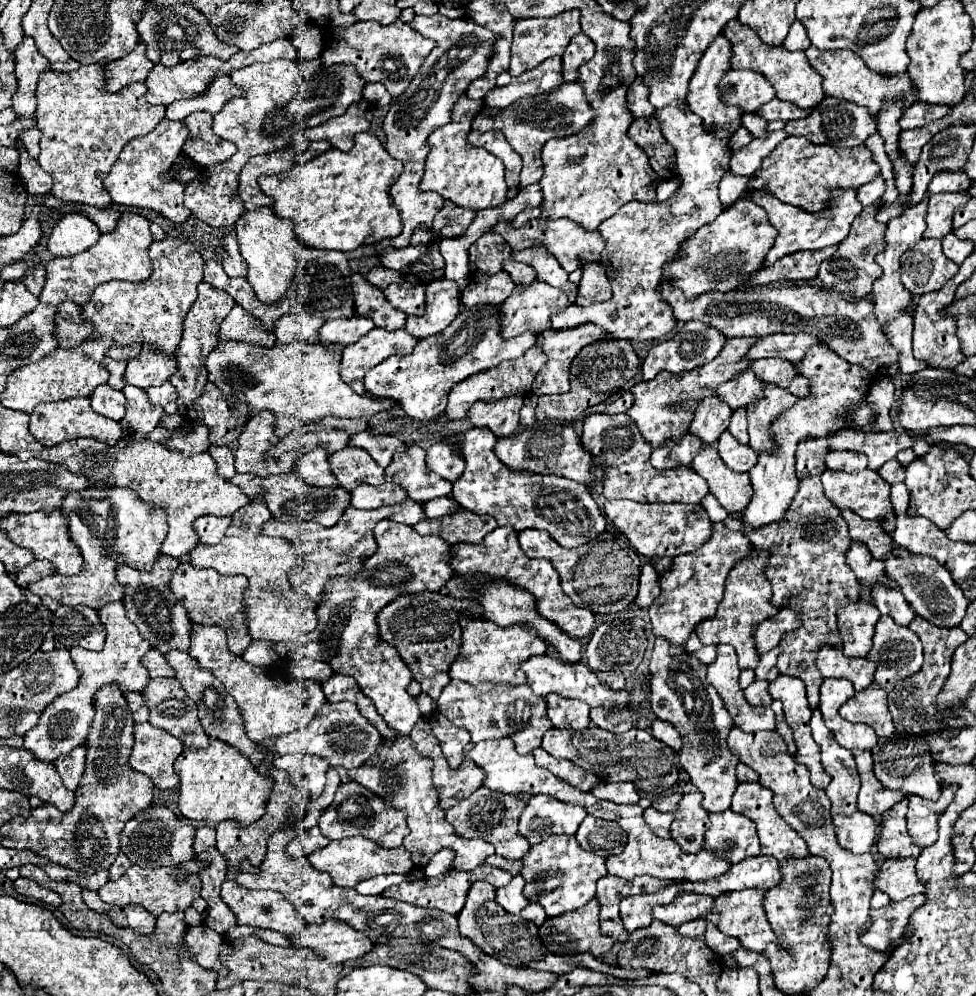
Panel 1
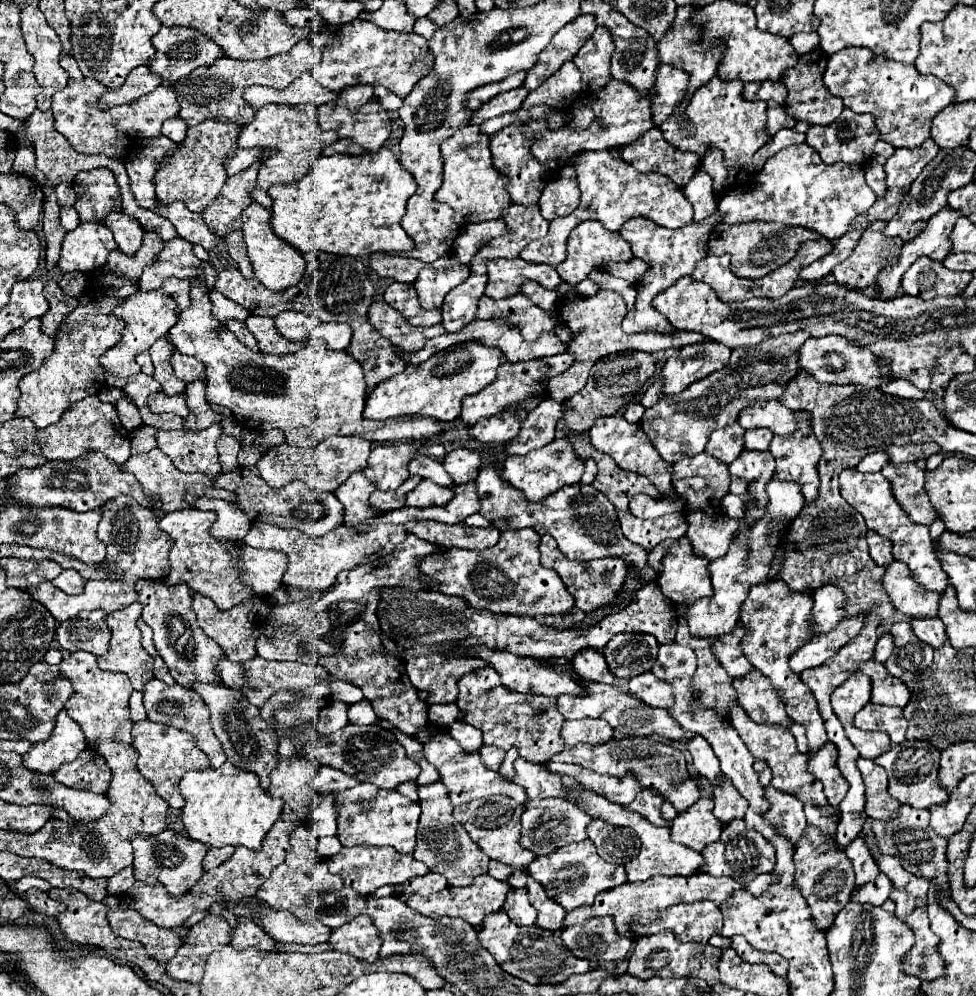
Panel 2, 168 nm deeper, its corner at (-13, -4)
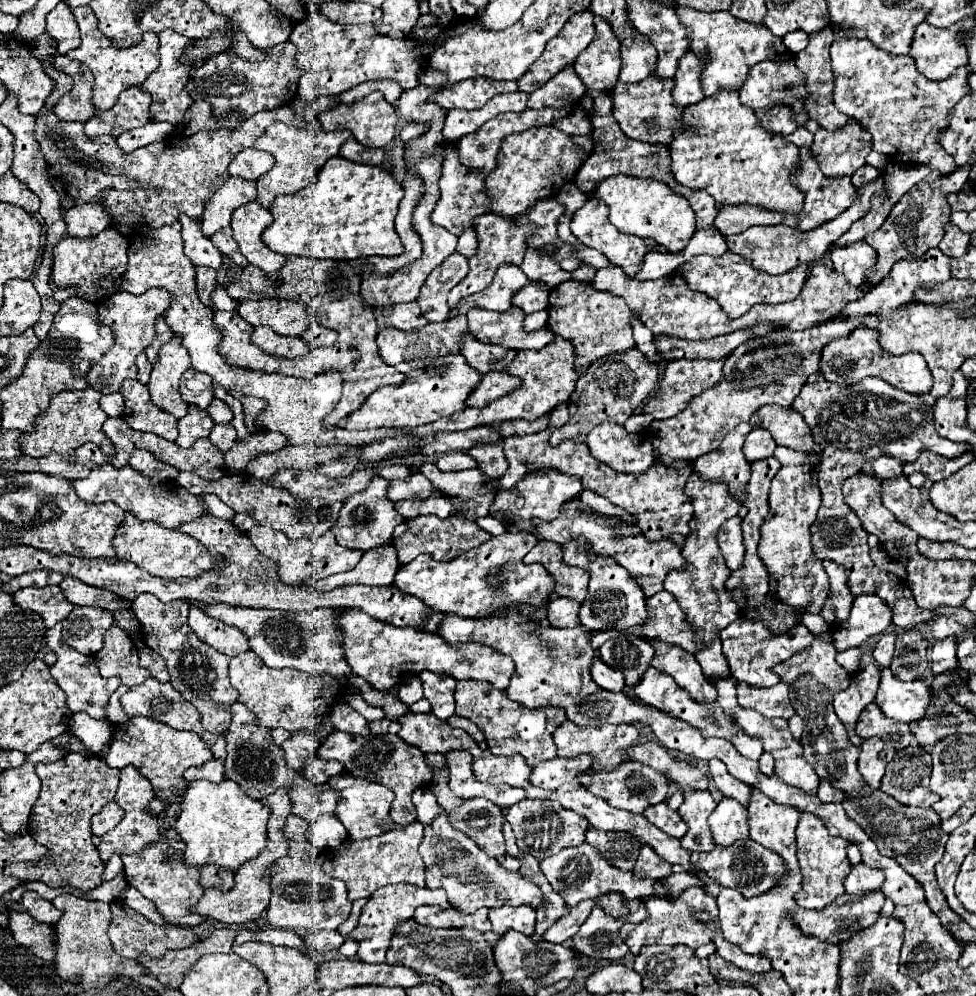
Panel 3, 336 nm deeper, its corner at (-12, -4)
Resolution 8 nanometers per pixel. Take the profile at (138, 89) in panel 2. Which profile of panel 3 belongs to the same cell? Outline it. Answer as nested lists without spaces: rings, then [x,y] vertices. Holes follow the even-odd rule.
[[[128,87],[126,91],[122,91],[120,101],[114,107],[106,111],[96,111],[96,115],[84,123],[86,135],[118,137],[122,135],[122,131],[130,131],[146,125],[150,121],[148,117],[150,101],[152,101],[150,95],[146,95],[142,87]]]

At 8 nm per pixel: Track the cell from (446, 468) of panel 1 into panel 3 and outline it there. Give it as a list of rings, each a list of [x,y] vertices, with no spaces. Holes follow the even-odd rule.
[[[464,451],[446,453],[440,457],[440,461],[436,465],[440,471],[462,471],[462,469],[476,469],[478,467],[478,463]]]

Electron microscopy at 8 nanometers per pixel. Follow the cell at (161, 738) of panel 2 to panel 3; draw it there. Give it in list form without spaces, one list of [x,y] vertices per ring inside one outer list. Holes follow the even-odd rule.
[[[134,717],[128,723],[118,725],[114,729],[114,741],[110,745],[110,751],[104,757],[104,761],[110,767],[122,769],[126,765],[134,765],[140,775],[152,781],[158,797],[166,803],[166,807],[178,807],[182,803],[180,799],[188,787],[188,781],[184,779],[184,771],[190,767],[200,767],[210,759],[212,753],[206,747],[206,743],[200,739],[200,735],[194,735],[190,731],[178,731],[160,721],[152,721],[146,717]]]

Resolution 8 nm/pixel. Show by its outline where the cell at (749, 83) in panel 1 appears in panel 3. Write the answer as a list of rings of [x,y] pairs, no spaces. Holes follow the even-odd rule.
[[[793,57],[787,61],[772,59],[758,63],[750,71],[750,77],[746,79],[746,83],[742,85],[742,89],[738,93],[740,93],[740,101],[746,107],[760,109],[760,107],[772,107],[776,103],[788,103],[788,105],[792,105],[794,119],[796,119],[798,126],[804,126],[809,119],[803,107],[804,97],[808,95],[808,91],[804,87],[804,74],[796,69]]]

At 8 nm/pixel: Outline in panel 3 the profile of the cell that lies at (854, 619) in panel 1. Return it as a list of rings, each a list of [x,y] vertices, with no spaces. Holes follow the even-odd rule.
[[[884,633],[884,635],[880,635],[880,639],[878,639],[876,647],[874,647],[874,659],[882,667],[888,667],[890,661],[892,661],[892,655],[894,655],[894,639],[896,639],[894,633]]]

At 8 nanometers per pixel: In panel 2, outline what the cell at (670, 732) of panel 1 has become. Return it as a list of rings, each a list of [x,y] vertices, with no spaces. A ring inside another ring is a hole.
[[[699,737],[693,739],[691,743],[687,743],[687,749],[689,753],[693,755],[693,763],[695,763],[695,769],[709,779],[711,785],[719,785],[723,781],[721,777],[721,769],[719,769],[719,759],[717,755],[713,753],[711,745],[707,743],[707,739]]]

